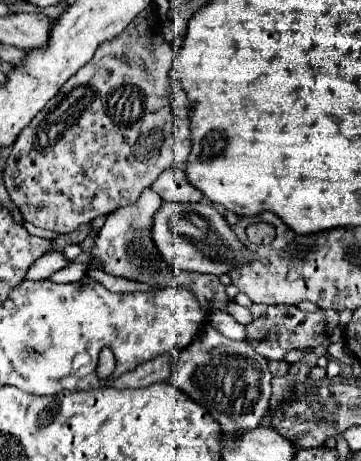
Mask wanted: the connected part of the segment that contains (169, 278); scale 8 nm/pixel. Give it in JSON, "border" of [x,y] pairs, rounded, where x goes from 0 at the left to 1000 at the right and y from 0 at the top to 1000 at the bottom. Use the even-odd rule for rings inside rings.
{"border":[[[399,408],[388,430],[371,443],[355,443],[343,451],[327,451],[294,473],[294,486],[271,503],[255,538],[255,560],[283,568],[283,581],[305,594],[343,599],[360,607],[382,612],[410,612],[438,625],[465,625],[488,620],[488,594],[482,581],[471,581],[449,555],[432,547],[421,516],[416,516],[416,490],[421,490],[421,469],[443,451],[449,434],[421,416],[421,408]]]}

